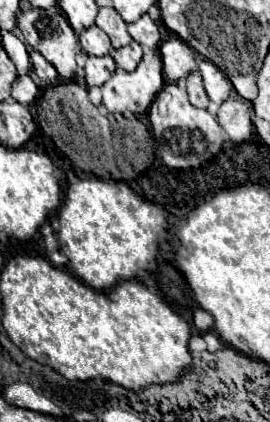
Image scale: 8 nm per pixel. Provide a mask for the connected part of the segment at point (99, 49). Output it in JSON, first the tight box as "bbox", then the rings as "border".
{"bbox":[79,25,111,55],"border":[[[91,25],[89,29],[85,29],[81,35],[79,35],[79,43],[81,43],[81,49],[89,55],[107,55],[109,49],[111,49],[111,41],[109,37],[97,27],[97,25]]]}

